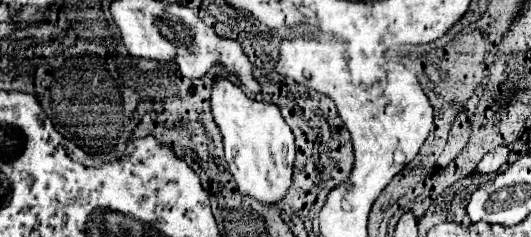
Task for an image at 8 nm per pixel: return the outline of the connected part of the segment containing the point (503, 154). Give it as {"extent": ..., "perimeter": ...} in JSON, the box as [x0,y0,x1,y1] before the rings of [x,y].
{"extent":[474,146,510,174],"perimeter":[[[500,146],[500,148],[488,152],[488,154],[480,160],[480,164],[476,166],[474,174],[492,174],[492,172],[498,172],[500,166],[506,162],[508,152],[510,152],[510,148],[506,148],[506,146]]]}

